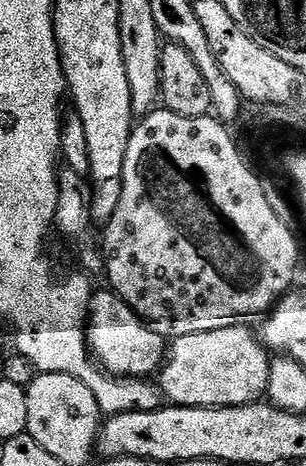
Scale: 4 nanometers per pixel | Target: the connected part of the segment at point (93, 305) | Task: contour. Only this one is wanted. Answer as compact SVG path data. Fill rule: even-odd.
M112 290L94 291L89 302L89 319L87 321L87 339L94 357L97 357L110 371L120 372L138 378L148 377L148 372L156 373L167 355L167 340L156 332L152 323L146 322L133 311L127 302L123 302Z

